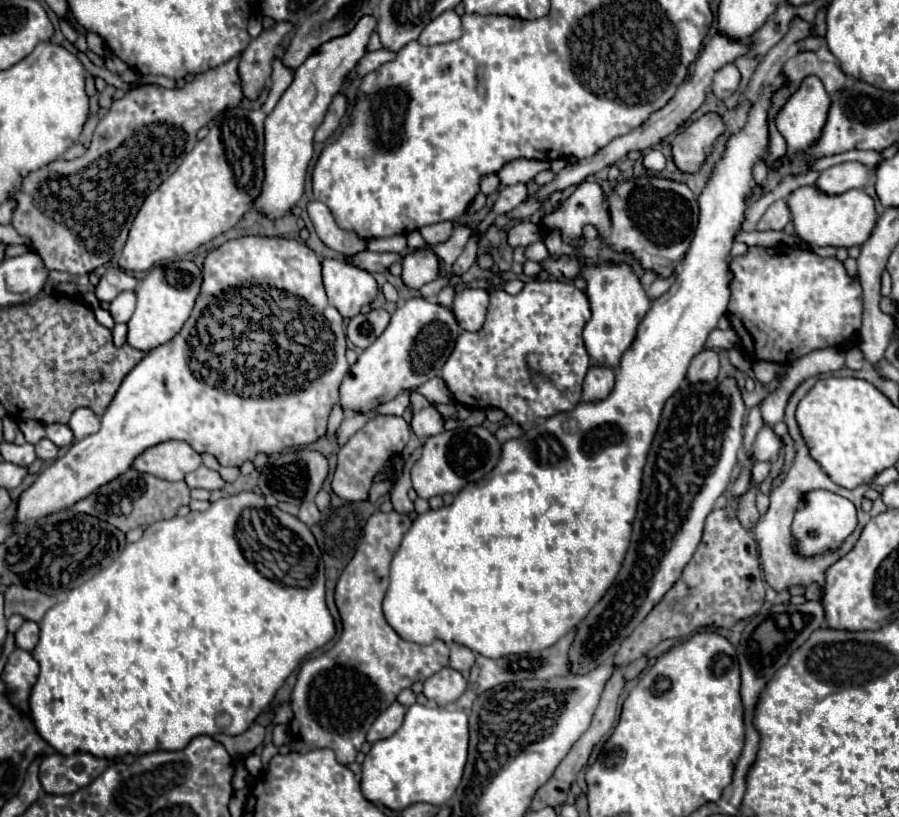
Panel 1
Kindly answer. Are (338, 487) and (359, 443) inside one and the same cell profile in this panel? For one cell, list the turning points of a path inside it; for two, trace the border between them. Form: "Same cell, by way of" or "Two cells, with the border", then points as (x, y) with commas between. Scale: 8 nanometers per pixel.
Same cell, by way of (361, 464)

